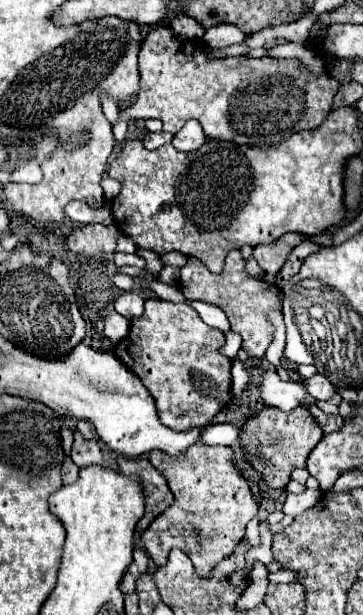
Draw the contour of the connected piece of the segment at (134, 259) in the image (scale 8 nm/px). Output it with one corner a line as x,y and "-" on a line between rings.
122,252
114,254
114,262
116,262
118,268
122,268
122,266
137,266
144,269
146,266
145,260
137,254
122,254

